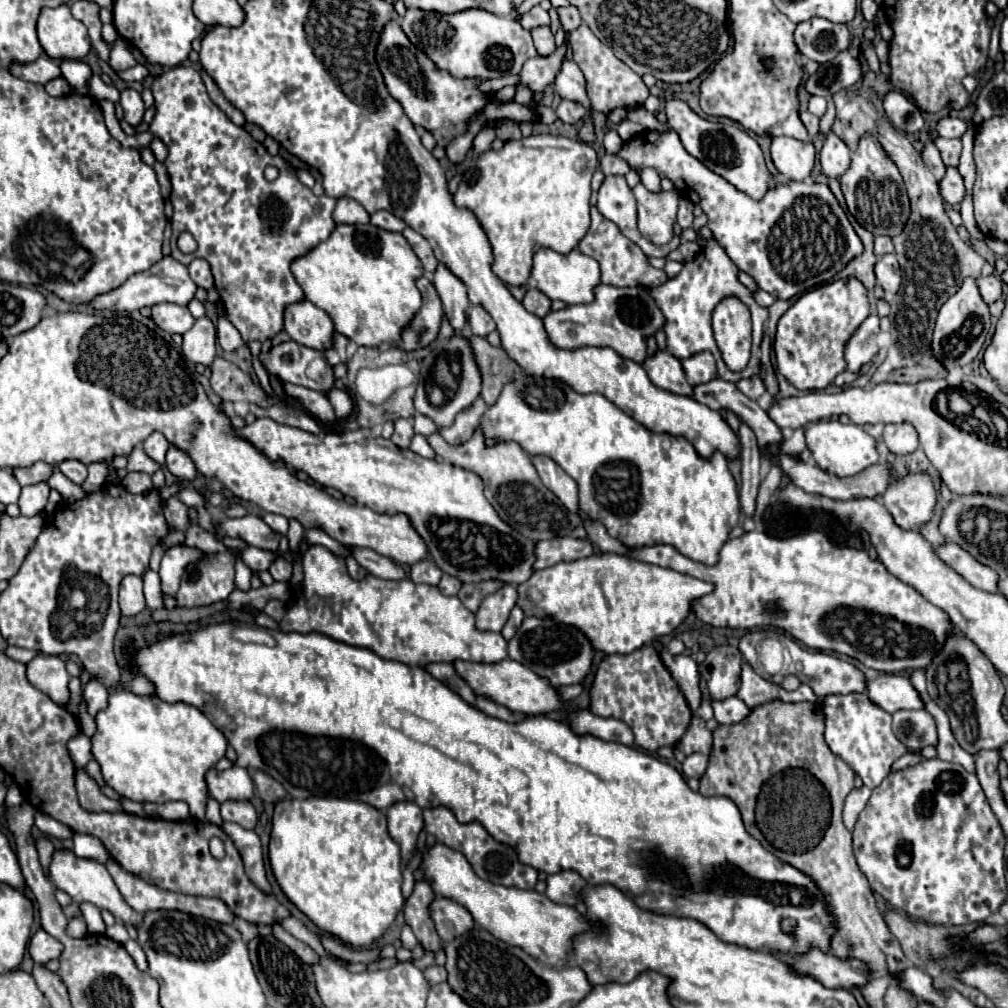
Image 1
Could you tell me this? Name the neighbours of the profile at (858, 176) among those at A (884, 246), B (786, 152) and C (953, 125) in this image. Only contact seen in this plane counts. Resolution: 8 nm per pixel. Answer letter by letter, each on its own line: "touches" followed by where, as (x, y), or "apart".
A: touches (884, 235)
B: apart
C: apart

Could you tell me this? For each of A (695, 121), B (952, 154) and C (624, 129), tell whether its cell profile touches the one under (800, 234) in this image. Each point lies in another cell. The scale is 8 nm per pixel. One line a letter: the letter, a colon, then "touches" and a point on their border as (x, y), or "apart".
A: touches (716, 172)
B: apart
C: touches (633, 137)

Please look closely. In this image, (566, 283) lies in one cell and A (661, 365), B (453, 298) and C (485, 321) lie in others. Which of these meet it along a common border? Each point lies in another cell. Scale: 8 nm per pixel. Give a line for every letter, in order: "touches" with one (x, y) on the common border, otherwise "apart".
A: apart
B: apart
C: apart

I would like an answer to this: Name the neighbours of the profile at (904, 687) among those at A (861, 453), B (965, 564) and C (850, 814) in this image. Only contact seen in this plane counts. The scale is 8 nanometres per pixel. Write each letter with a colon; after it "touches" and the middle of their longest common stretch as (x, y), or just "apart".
A: apart
B: apart
C: apart

